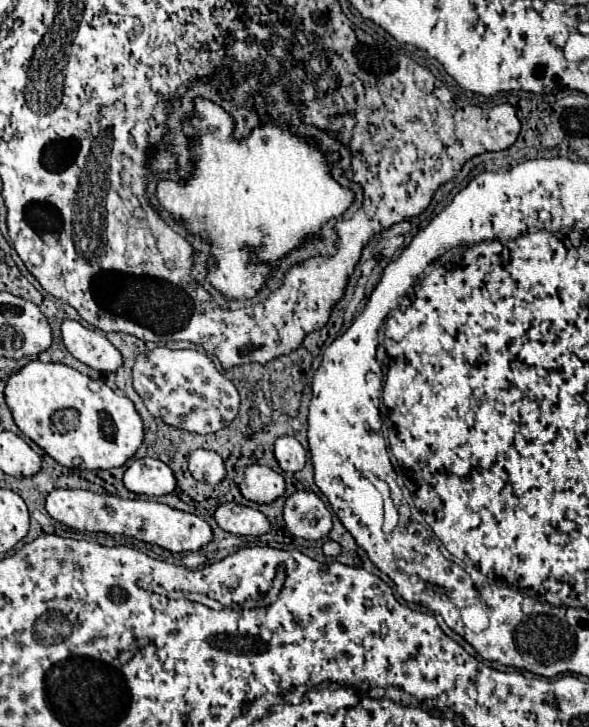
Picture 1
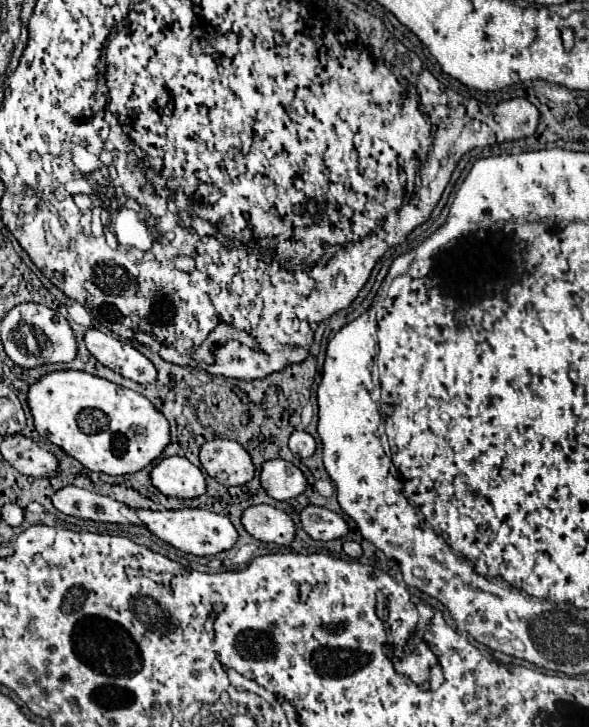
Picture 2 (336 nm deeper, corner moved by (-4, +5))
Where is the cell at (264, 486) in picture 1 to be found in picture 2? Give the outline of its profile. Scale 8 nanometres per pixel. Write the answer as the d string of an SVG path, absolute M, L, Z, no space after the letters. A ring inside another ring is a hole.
M268 460L260 474L262 488L274 500L290 500L302 494L308 486L304 472L286 460Z

